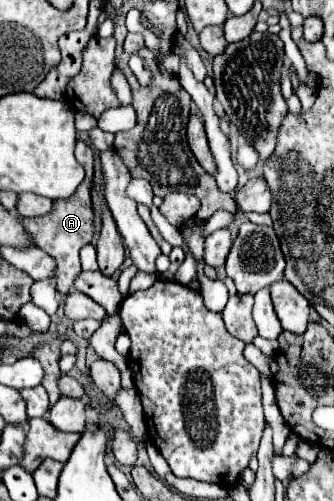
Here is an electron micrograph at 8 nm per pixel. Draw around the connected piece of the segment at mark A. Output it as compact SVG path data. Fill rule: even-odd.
M84 142L76 144L76 158L78 162L84 166L86 170L86 178L84 182L78 186L78 190L74 192L74 196L70 200L56 200L52 204L52 210L46 216L38 216L38 218L24 218L24 228L28 230L32 242L42 248L44 252L52 254L52 258L56 260L56 282L58 282L58 292L60 294L68 294L74 288L74 278L80 274L80 248L92 242L94 236L94 212L92 212L92 178L94 178L94 154L90 150L90 146L86 146Z

